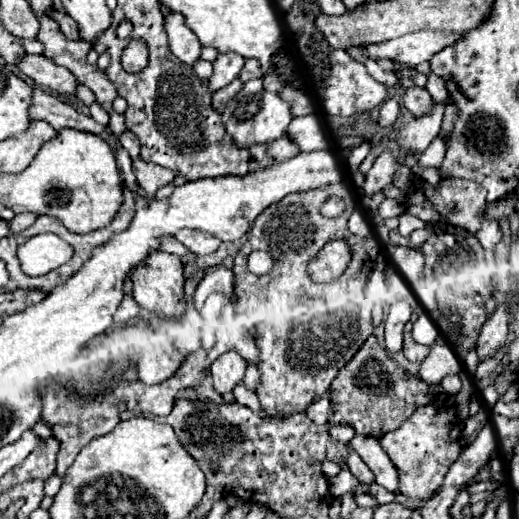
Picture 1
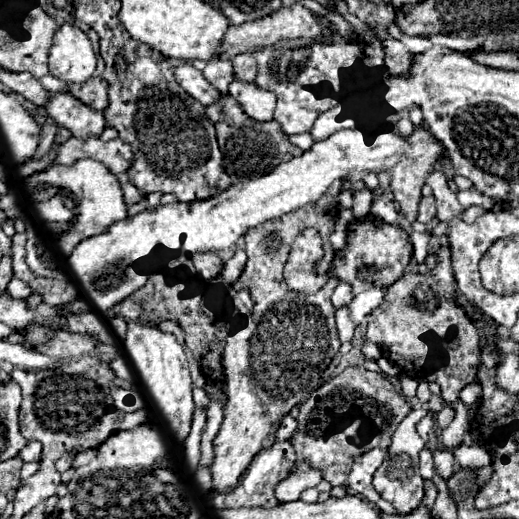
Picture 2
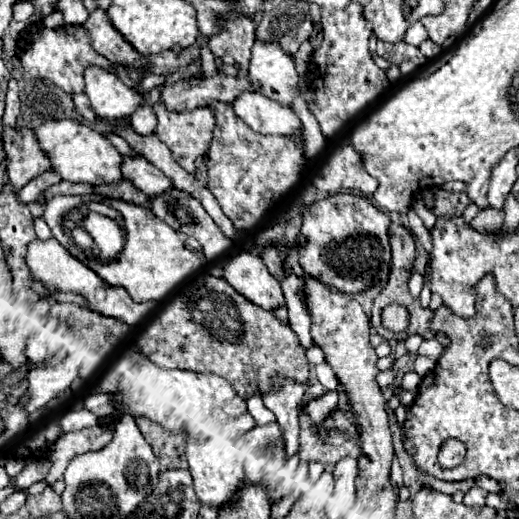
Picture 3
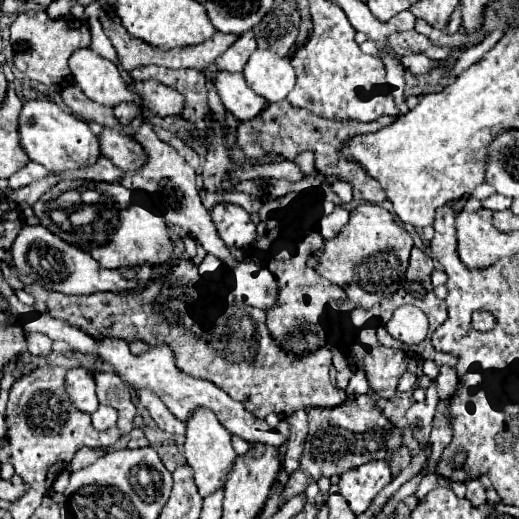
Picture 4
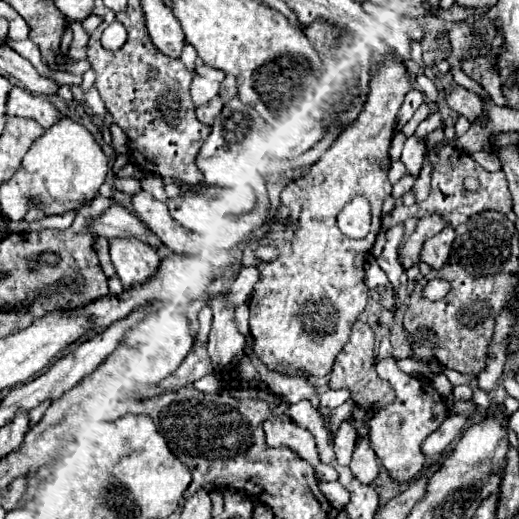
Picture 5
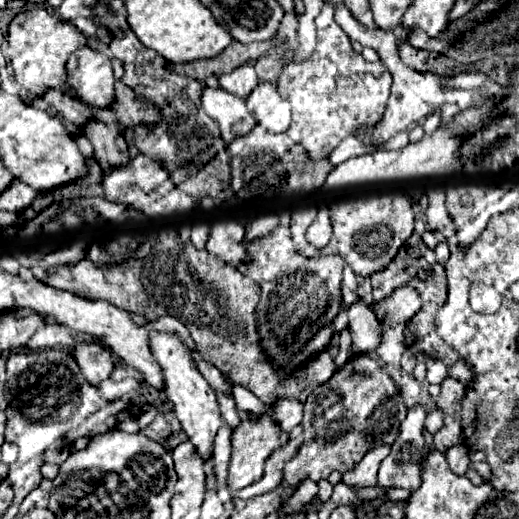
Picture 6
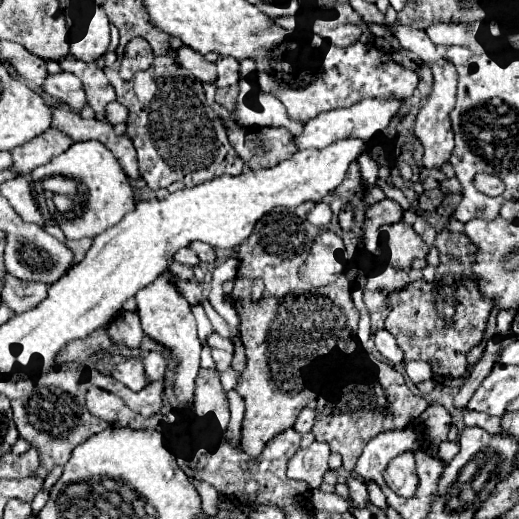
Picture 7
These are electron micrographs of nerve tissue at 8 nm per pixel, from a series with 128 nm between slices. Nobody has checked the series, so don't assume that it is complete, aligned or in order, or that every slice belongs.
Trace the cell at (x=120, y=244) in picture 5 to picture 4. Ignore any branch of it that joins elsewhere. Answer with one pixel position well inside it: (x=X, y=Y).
(x=209, y=452)

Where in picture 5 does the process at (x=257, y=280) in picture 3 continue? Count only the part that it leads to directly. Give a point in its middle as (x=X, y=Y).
(x=154, y=215)

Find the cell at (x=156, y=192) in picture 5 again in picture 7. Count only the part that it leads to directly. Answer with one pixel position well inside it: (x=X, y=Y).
(x=122, y=261)

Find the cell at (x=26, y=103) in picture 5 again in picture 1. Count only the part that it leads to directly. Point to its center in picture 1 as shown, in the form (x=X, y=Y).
(x=46, y=107)

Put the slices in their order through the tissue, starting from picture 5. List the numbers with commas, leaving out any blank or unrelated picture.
5, 1, 7, 2, 6, 4, 3

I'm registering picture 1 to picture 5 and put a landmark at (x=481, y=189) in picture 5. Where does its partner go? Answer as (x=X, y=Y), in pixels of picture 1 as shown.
(x=455, y=204)

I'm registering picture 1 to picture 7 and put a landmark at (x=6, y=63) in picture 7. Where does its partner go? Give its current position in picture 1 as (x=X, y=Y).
(x=7, y=62)

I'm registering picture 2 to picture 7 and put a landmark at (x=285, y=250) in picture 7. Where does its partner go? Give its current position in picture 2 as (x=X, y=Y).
(x=274, y=255)

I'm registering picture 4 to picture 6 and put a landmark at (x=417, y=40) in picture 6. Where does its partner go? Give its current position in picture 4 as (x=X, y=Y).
(x=414, y=22)

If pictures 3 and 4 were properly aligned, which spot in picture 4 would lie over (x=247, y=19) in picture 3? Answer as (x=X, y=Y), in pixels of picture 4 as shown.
(x=247, y=17)

